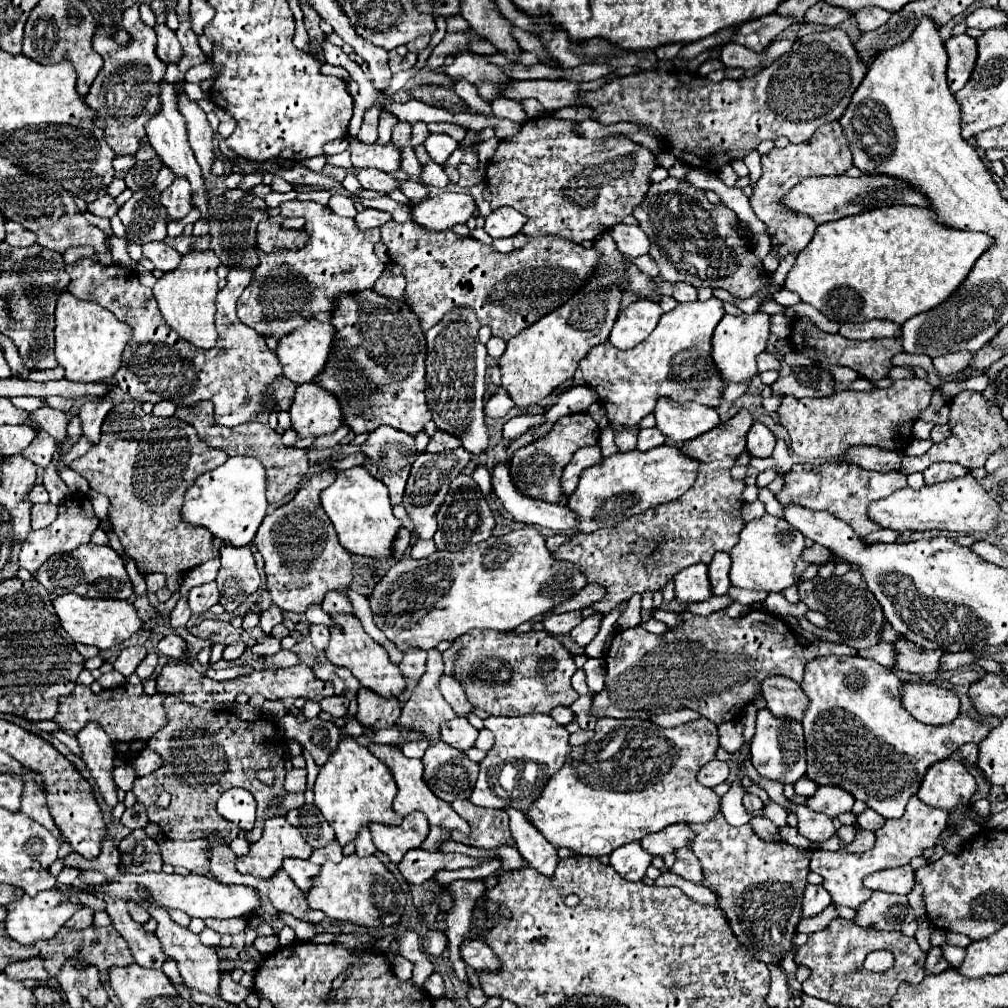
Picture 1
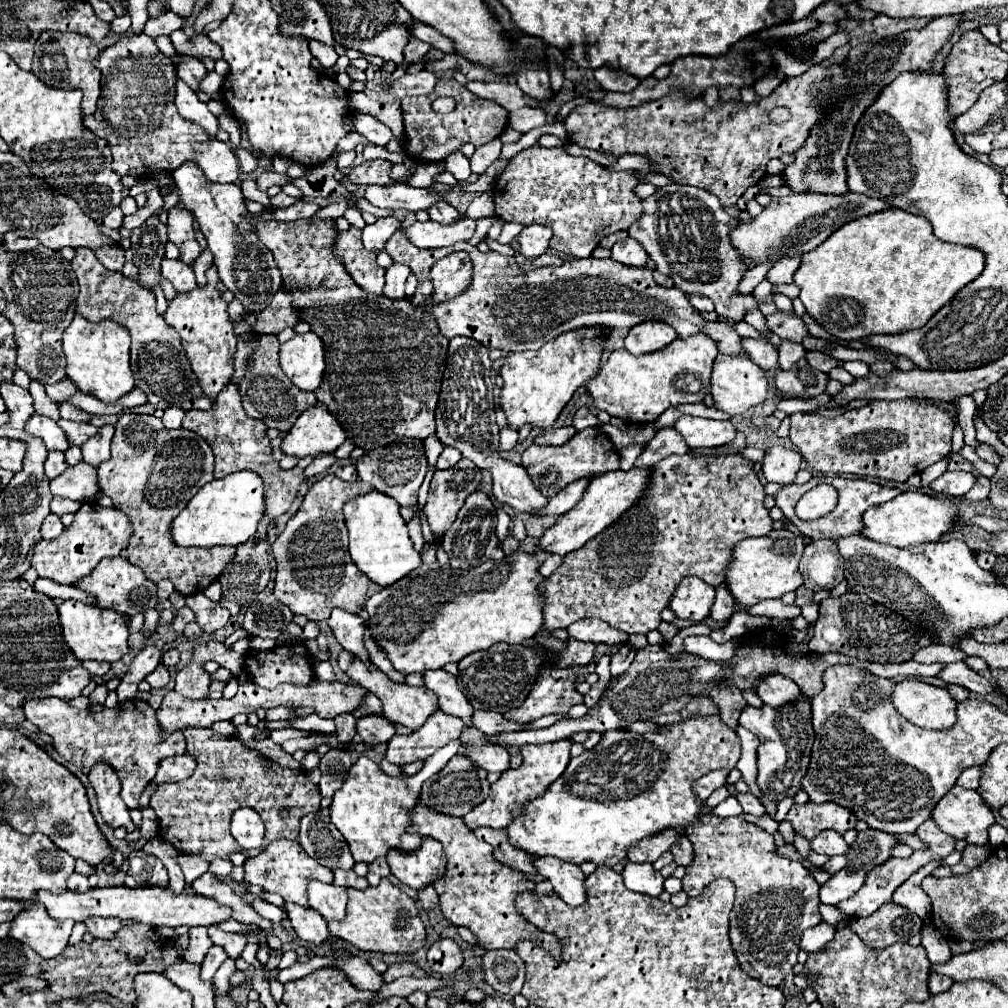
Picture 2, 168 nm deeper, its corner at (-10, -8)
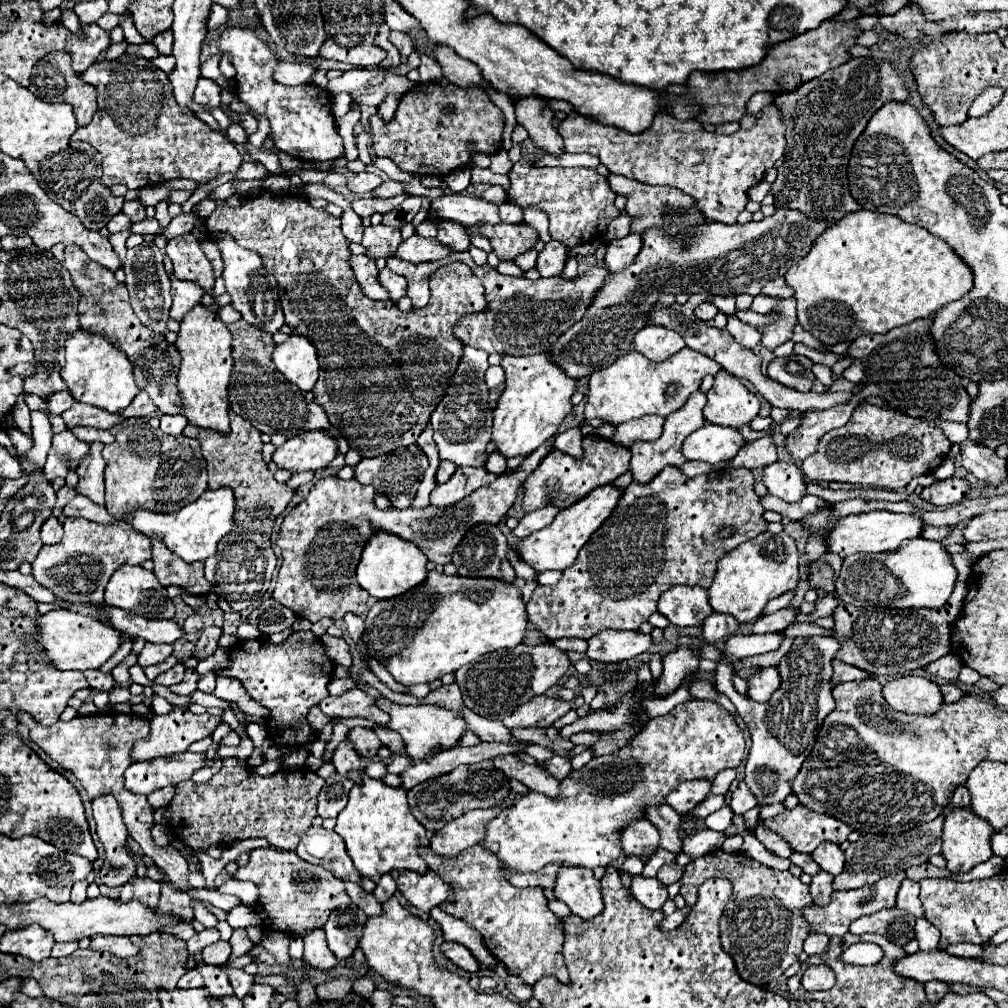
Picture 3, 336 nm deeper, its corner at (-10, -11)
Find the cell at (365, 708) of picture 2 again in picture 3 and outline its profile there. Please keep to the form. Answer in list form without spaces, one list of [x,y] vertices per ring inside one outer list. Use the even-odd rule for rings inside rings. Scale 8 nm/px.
[[[375,724],[373,730],[375,730],[375,734],[379,736],[379,740],[381,740],[391,752],[403,750],[403,738],[399,736],[399,732],[395,732],[395,730],[387,728],[387,726],[381,726],[381,724]]]

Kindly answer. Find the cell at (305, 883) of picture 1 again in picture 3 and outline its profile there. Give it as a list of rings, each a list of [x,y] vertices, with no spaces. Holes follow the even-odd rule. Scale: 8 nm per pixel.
[[[351,904],[345,910],[331,912],[323,930],[327,934],[327,944],[337,960],[345,960],[347,956],[353,954],[365,918],[365,912],[357,904]]]

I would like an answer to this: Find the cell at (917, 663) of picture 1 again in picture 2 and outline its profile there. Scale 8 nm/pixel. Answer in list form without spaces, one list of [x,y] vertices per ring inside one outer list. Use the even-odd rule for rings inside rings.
[[[963,661],[959,663],[951,663],[951,665],[945,665],[947,669],[943,669],[939,673],[939,677],[945,681],[945,683],[955,683],[955,685],[961,685],[973,693],[979,693],[979,695],[987,695],[987,693],[999,693],[999,687],[993,685],[989,679],[981,677],[979,673],[971,671]]]

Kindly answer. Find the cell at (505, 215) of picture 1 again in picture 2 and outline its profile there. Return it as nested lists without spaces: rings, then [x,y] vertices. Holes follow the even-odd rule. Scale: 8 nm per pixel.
[[[529,225],[517,237],[519,243],[521,243],[519,253],[523,253],[527,259],[535,259],[535,257],[539,257],[539,255],[549,251],[551,237],[553,237],[551,229],[543,227],[543,225]]]

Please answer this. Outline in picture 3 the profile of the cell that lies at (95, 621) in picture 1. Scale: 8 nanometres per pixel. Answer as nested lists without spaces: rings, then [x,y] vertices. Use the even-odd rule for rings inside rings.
[[[57,608],[39,620],[39,644],[45,648],[47,656],[51,656],[55,668],[83,672],[89,668],[101,668],[119,650],[121,634],[95,618]]]

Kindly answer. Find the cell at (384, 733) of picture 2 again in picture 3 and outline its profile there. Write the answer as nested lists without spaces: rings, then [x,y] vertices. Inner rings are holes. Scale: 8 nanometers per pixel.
[[[353,728],[349,732],[349,740],[355,744],[355,750],[361,756],[375,756],[381,748],[381,742],[371,728]]]

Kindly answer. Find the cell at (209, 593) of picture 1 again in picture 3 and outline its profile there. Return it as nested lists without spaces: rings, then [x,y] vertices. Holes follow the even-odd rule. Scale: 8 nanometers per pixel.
[[[207,626],[201,630],[201,636],[197,640],[197,646],[195,646],[195,652],[193,656],[195,658],[207,658],[209,654],[215,652],[215,648],[219,646],[219,636],[221,636],[221,628],[217,626]]]

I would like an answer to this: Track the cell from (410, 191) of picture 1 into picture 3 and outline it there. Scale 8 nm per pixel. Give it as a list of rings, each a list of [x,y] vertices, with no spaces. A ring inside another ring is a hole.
[[[451,220],[437,222],[437,238],[441,244],[451,246],[453,250],[467,250],[469,248],[469,234],[463,224]]]

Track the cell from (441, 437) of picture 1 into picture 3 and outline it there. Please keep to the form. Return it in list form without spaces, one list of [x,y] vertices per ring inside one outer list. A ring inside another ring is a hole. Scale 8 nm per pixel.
[[[441,460],[439,470],[437,470],[437,482],[439,482],[439,484],[441,484],[441,482],[447,482],[447,480],[453,476],[455,470],[457,470],[457,464],[455,464],[455,462],[451,462],[451,460]]]

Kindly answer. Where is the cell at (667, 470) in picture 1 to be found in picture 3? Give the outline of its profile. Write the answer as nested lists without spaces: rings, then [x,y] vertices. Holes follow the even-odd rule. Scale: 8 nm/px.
[[[607,484],[603,488],[595,488],[595,492],[587,494],[587,498],[575,502],[571,508],[561,510],[555,522],[551,522],[547,528],[533,532],[529,538],[521,540],[517,546],[519,556],[535,568],[535,572],[545,572],[545,570],[565,570],[569,568],[581,546],[589,540],[589,536],[611,516],[613,508],[617,506],[623,490],[615,488],[613,484]]]

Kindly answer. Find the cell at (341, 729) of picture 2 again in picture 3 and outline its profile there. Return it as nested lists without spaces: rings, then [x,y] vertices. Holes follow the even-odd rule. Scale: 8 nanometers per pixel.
[[[345,738],[345,740],[335,748],[331,762],[335,764],[335,768],[337,768],[337,772],[339,772],[341,776],[345,776],[345,778],[349,778],[349,780],[353,780],[353,782],[359,782],[359,780],[361,780],[361,772],[359,772],[359,770],[361,770],[361,762],[359,762],[359,754],[357,754],[357,750],[353,748],[351,740]]]

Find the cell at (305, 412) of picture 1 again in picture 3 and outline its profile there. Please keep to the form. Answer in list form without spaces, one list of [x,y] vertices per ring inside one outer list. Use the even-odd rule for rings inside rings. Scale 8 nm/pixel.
[[[307,430],[281,444],[273,462],[279,468],[295,472],[321,470],[337,456],[337,438],[325,430]]]

